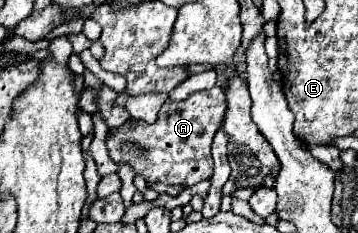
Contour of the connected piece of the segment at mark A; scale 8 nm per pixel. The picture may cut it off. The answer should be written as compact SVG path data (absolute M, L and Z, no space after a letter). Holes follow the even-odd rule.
M213 87L207 91L193 93L185 101L165 101L165 105L159 111L159 117L153 125L145 121L129 119L123 127L111 129L111 135L107 137L107 149L115 163L129 163L135 173L141 173L147 183L159 181L165 185L195 185L199 181L211 179L213 175L213 159L211 159L211 143L213 137L225 117L227 101L221 87ZM127 141L133 145L137 143L145 149L145 153L139 156L127 156L121 152L121 146Z

